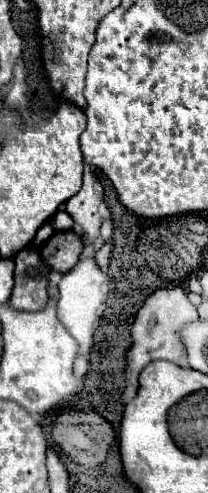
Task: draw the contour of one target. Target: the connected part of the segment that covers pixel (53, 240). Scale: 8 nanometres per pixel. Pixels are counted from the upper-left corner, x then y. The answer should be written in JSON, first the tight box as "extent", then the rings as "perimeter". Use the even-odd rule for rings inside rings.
{"extent":[40,232,82,274],"perimeter":[[[56,232],[40,248],[40,258],[50,270],[64,274],[76,266],[80,252],[82,252],[80,236],[76,234],[72,236],[72,232]]]}

